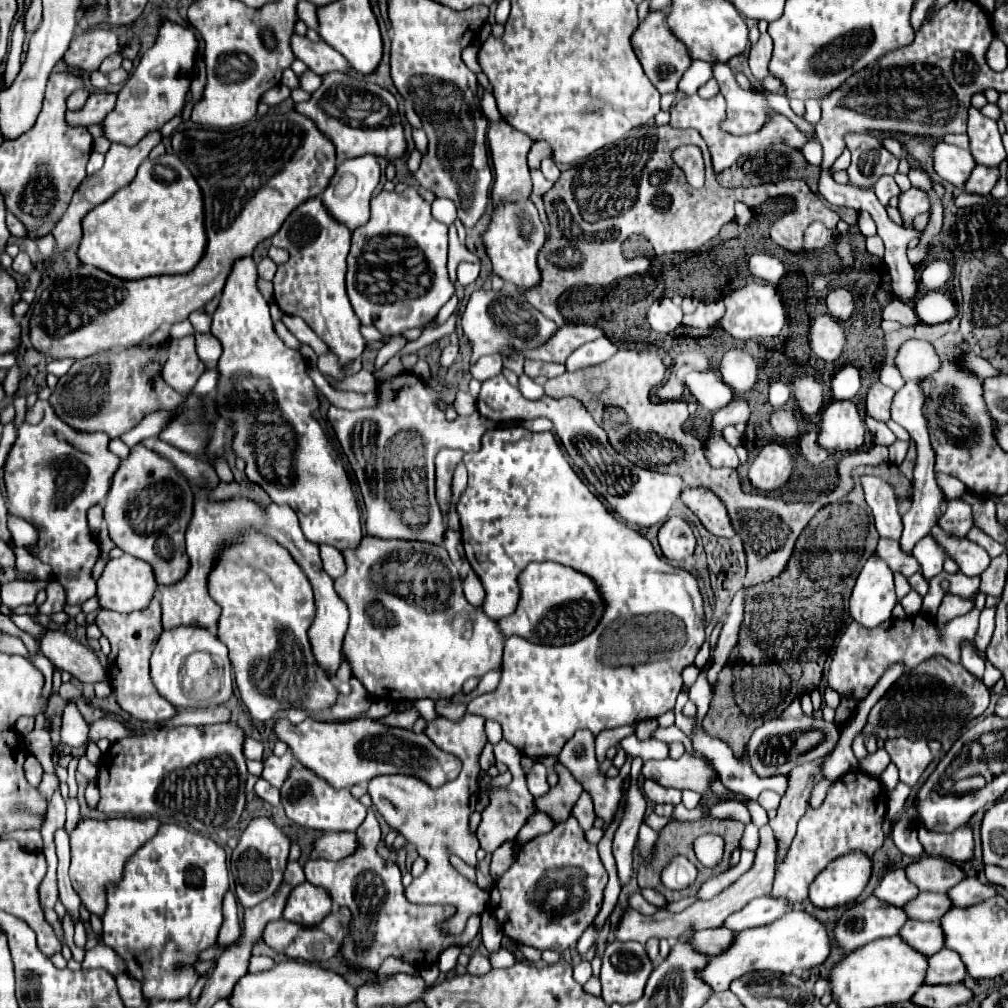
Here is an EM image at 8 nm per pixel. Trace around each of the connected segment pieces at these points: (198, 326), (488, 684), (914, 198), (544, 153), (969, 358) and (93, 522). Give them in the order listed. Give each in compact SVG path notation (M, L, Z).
M193 311L193 315L189 315L189 321L195 329L195 333L207 333L209 331L209 323L211 323L211 317L203 311Z
M489 671L477 685L477 689L473 691L473 695L481 695L481 693L489 693L489 691L495 691L497 689L497 683L499 683L499 675L497 671Z
M911 187L909 191L901 193L901 199L899 199L899 211L901 211L905 223L909 223L917 213L929 211L929 195L925 195L923 189Z
M535 143L529 151L529 167L539 167L539 161L543 157L551 157L551 151L549 151L549 145L547 143Z
M973 353L963 355L961 365L963 365L963 367L967 367L967 369L971 369L973 373L977 373L977 375L979 375L979 377L983 377L983 379L987 379L987 377L995 377L995 375L1001 375L1001 371L993 369L993 367L991 367L991 363L989 363L987 359L983 359L983 357L975 357Z
M103 503L89 509L89 527L95 533L101 531L101 527L103 527Z

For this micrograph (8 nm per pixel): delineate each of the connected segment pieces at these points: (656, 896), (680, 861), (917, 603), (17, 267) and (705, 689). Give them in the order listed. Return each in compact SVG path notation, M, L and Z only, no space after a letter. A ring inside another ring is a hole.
M643 888L641 894L648 902L654 904L658 908L662 908L666 904L665 897L652 888Z
M679 855L673 857L661 871L661 883L665 889L681 891L693 883L693 875L697 875L697 867L689 859Z
M914 590L910 591L901 601L907 615L916 615L922 606L923 598Z
M19 251L19 255L13 259L13 265L11 265L11 269L13 269L13 271L17 271L17 273L21 273L21 275L27 275L27 273L31 273L31 271L33 271L33 265L31 265L31 259L27 257L27 253Z
M699 673L697 683L689 689L689 701L697 707L697 715L695 715L697 725L701 725L701 721L705 719L705 713L709 709L709 699L711 699L711 687L707 683L705 673Z

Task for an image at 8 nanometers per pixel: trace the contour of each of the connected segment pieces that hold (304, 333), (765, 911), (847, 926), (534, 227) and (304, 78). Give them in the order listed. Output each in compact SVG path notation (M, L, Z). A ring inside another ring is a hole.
M284 314L282 322L289 327L289 331L291 331L295 337L299 337L299 341L311 345L315 353L319 353L319 355L321 355L321 353L329 353L329 347L311 331L307 323L301 321L300 317L288 317L287 314Z
M759 897L747 903L739 913L731 915L725 921L725 927L733 931L743 931L751 927L761 927L765 923L777 921L781 915L789 913L789 903L787 899L773 899L773 897Z
M871 895L843 913L835 927L835 939L843 949L855 951L875 939L897 935L907 921L903 907L893 907Z
M529 199L521 203L507 203L505 207L497 209L483 235L483 241L493 261L493 273L497 277L513 283L519 289L519 293L537 287L537 283L541 281L541 273L537 267L537 253L545 243L545 233L539 213Z
M313 71L301 75L299 79L301 79L301 87L303 87L305 91L309 91L309 93L317 91L317 87L321 85L321 75L317 75L317 73L313 73Z

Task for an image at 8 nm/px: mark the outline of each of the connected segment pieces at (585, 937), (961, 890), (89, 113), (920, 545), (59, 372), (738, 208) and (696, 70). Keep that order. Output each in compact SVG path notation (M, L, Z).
M589 927L589 929L581 935L581 939L579 939L579 943L577 943L577 953L579 953L581 957L585 957L587 949L593 945L593 941L595 941L595 929Z
M969 877L949 891L949 897L951 897L955 907L957 905L959 907L975 905L975 903L991 899L995 895L997 895L997 887L993 887L991 883L981 883L977 877Z
M93 91L81 111L67 111L67 121L71 125L77 123L85 127L93 123L101 123L101 119L105 119L105 115L109 115L109 111L115 107L115 99L117 99L117 93Z
M927 535L925 539L917 541L917 545L913 547L913 555L921 563L921 573L927 579L941 573L945 559L949 559L945 549L933 539L933 535Z
M65 358L60 360L54 360L50 362L46 369L48 373L61 377L68 373L69 369L75 363L75 359Z
M737 203L737 205L735 205L735 221L737 221L737 225L739 225L741 229L749 229L749 223L753 221L751 209L749 209L747 205L743 205L743 203Z
M695 61L685 75L679 81L679 91L683 91L685 95L695 95L699 91L699 87L704 85L713 77L712 67L710 63L704 61Z

